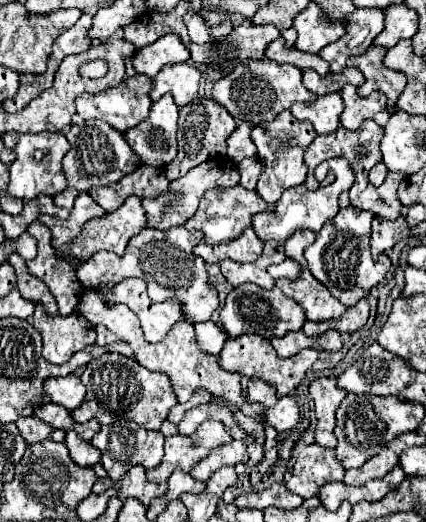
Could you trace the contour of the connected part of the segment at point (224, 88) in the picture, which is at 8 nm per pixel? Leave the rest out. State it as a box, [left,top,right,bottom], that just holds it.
[213,59,317,125]

